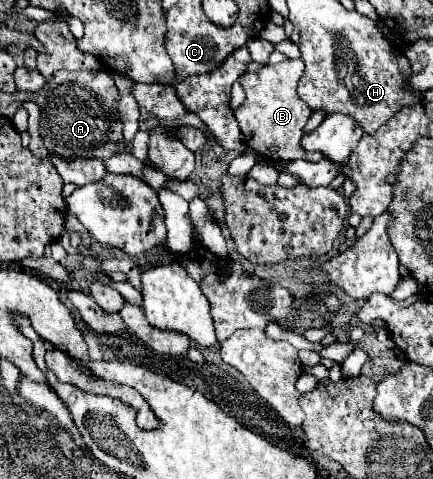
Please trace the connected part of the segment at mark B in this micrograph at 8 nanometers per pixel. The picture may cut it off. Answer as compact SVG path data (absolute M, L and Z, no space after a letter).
M286 60L282 64L266 64L258 72L260 76L248 76L244 74L240 78L240 84L246 92L246 100L232 110L234 118L242 130L242 136L246 144L258 154L266 156L270 162L292 162L292 160L308 160L318 162L324 158L322 152L306 152L300 146L302 130L310 118L310 108L306 102L302 102L296 94L298 80L304 74L304 62L302 60Z

